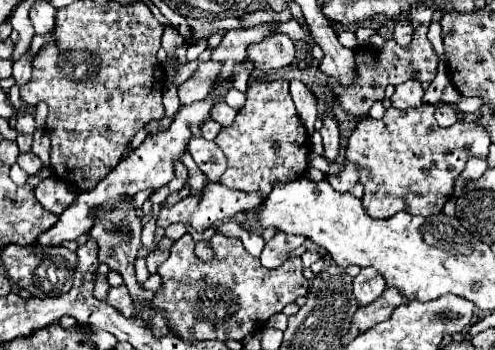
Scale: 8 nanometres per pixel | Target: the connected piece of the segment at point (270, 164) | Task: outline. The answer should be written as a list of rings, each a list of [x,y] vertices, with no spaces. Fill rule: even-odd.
[[[273,80],[273,82],[253,82],[247,90],[247,100],[243,108],[237,112],[231,126],[221,128],[219,136],[215,138],[215,144],[225,152],[227,156],[227,170],[221,176],[221,184],[233,190],[243,192],[263,192],[269,194],[271,186],[275,182],[291,182],[305,174],[307,170],[307,154],[311,150],[309,134],[301,122],[301,118],[295,112],[295,104],[289,94],[289,82],[287,80]]]

